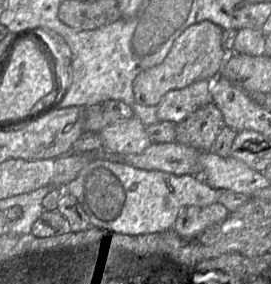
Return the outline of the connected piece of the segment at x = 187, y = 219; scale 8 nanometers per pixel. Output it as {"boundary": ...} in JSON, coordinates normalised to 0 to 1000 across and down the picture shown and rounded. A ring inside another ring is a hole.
{"boundary":[[[815,715],[727,729],[675,732],[638,796],[638,810],[668,835],[720,835],[790,789],[830,775],[849,743]]]}

